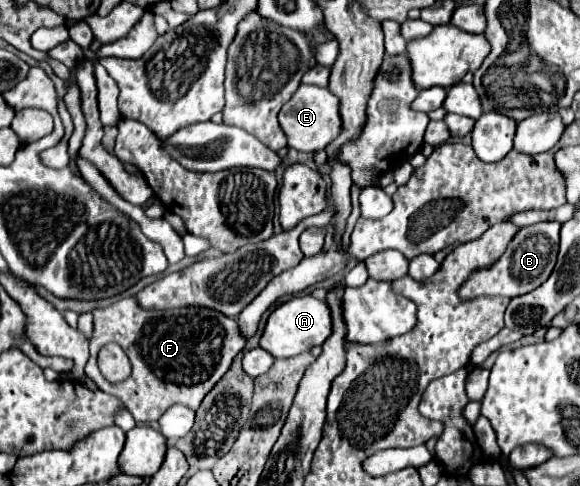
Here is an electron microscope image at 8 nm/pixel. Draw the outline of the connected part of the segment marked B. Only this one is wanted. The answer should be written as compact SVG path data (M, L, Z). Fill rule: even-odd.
M549 221L549 223L535 223L529 227L523 227L515 233L511 243L507 245L505 253L491 265L473 271L463 285L459 287L459 297L461 299L475 299L481 295L503 295L503 297L517 297L533 291L541 283L547 281L551 275L555 261L557 261L557 251L559 251L559 229L561 223Z

